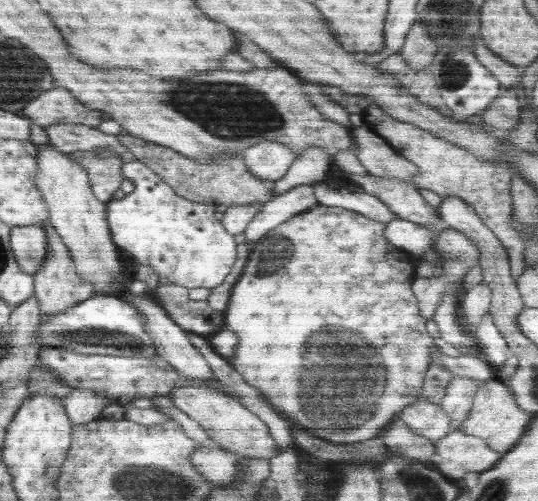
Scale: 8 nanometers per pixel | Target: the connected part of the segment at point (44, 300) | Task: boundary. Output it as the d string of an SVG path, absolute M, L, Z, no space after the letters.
M45 221L44 226L41 227L46 231L48 249L42 265L32 277L34 278L34 295L39 301L41 321L46 321L55 313L63 313L65 309L70 309L80 302L86 301L95 293L93 286L83 282L84 280L77 274L69 249L51 226L50 221Z

